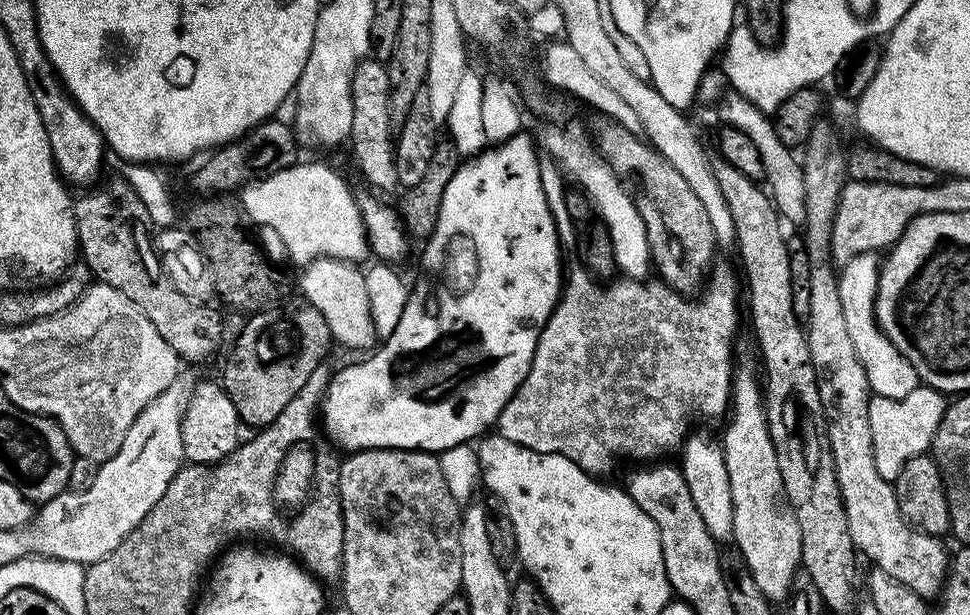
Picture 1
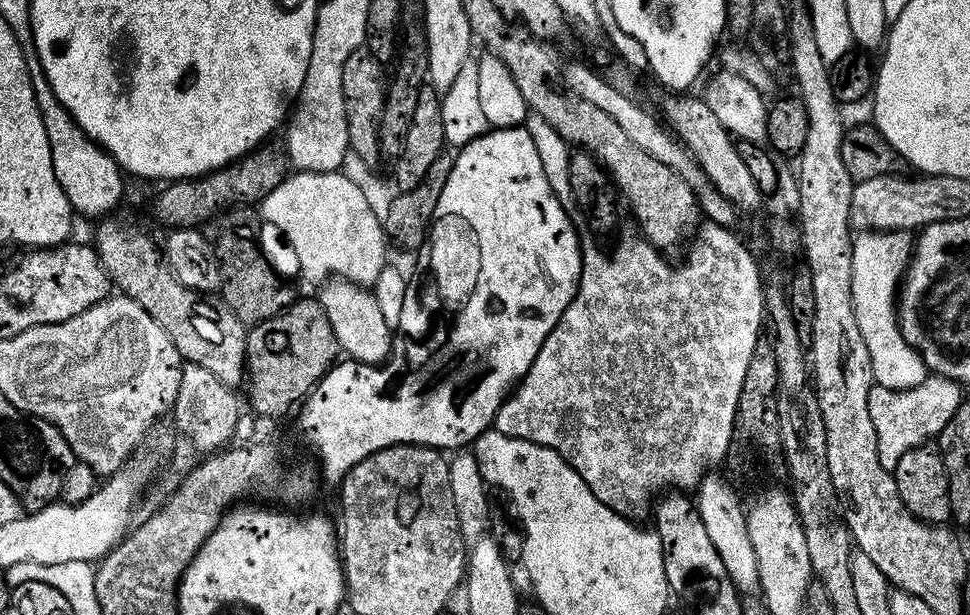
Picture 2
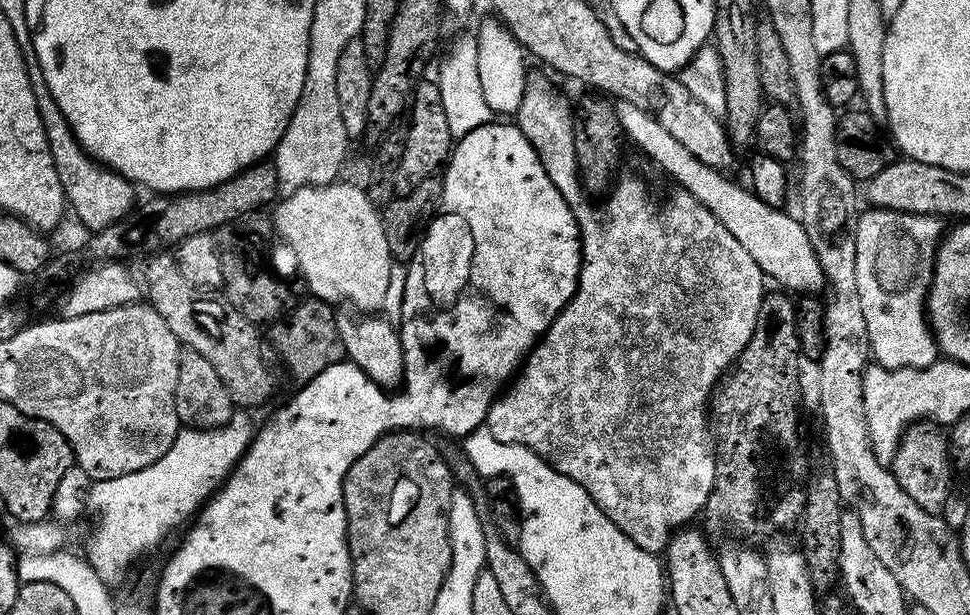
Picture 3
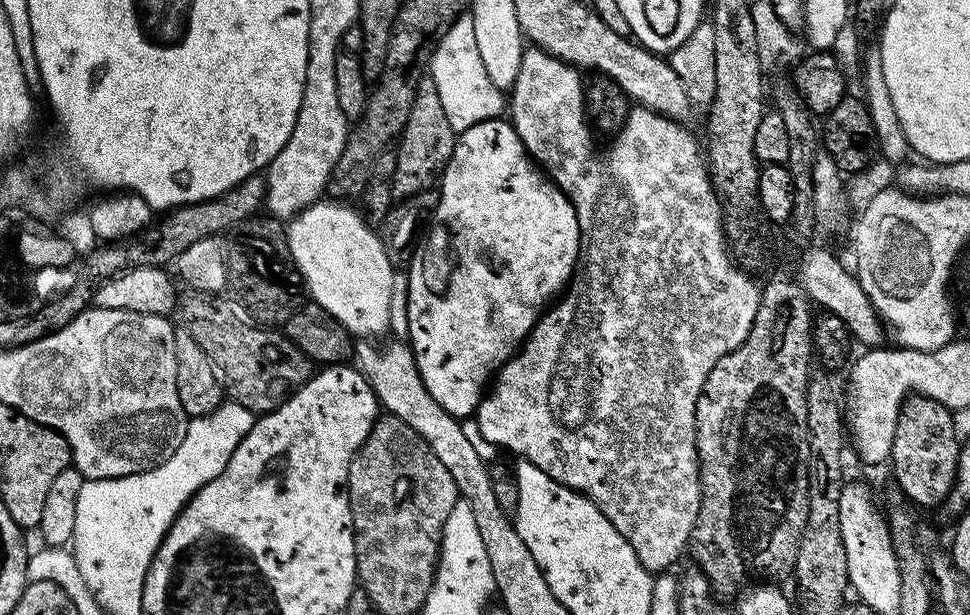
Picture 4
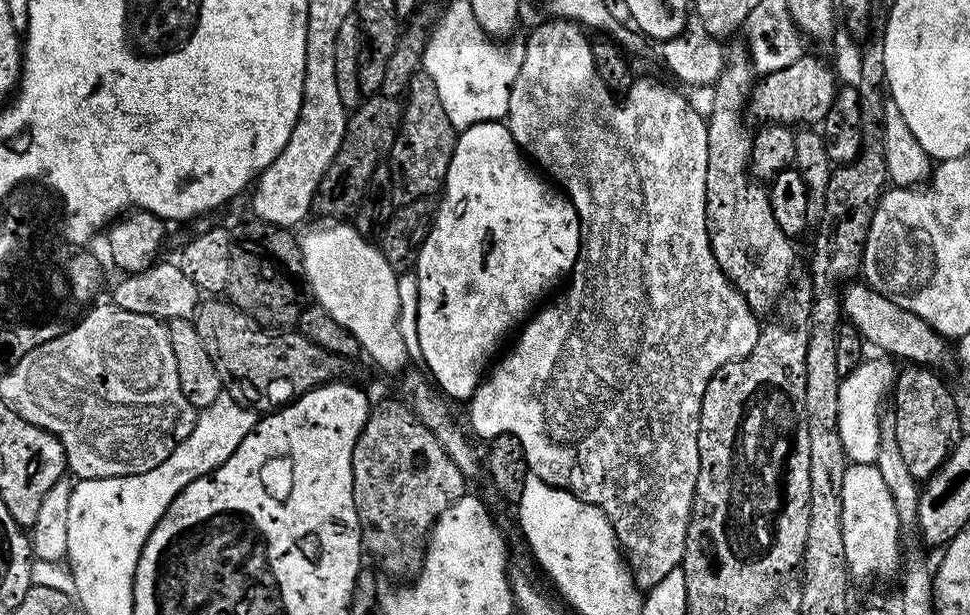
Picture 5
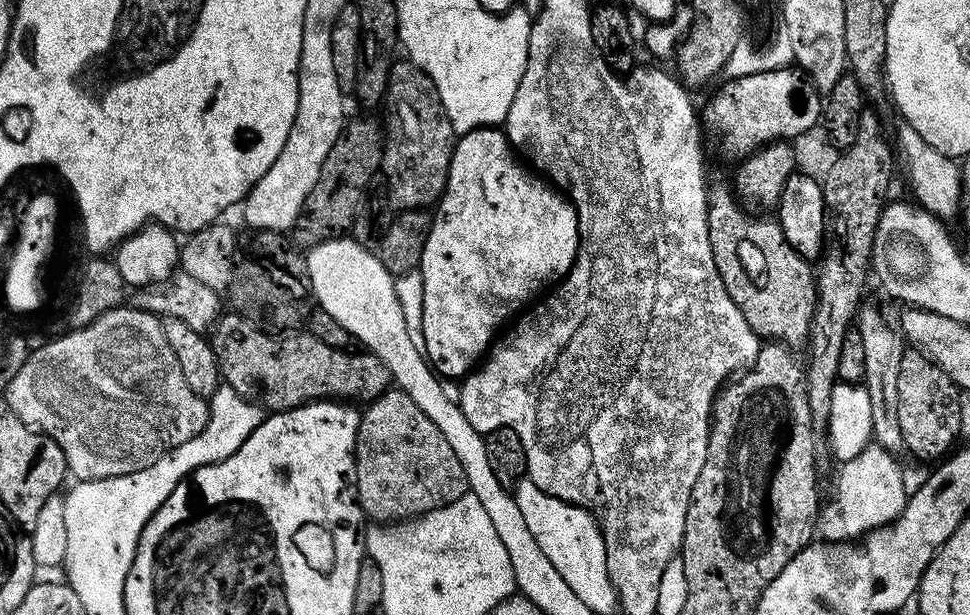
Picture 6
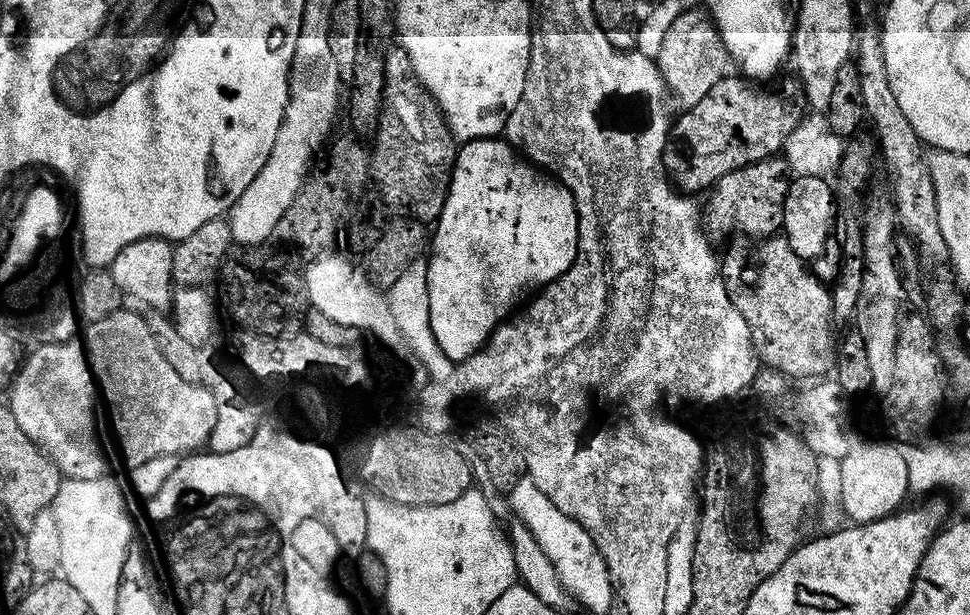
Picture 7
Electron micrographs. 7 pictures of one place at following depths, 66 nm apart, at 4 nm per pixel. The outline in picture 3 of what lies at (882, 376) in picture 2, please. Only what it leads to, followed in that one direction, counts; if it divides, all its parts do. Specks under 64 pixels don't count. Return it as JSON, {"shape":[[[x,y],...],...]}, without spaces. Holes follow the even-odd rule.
{"shape":[[[875,206],[861,211],[856,221],[856,293],[866,322],[870,356],[883,368],[925,368],[938,358],[936,341],[926,319],[928,287],[932,285],[932,265],[945,235],[945,221],[939,216],[895,212]]]}

